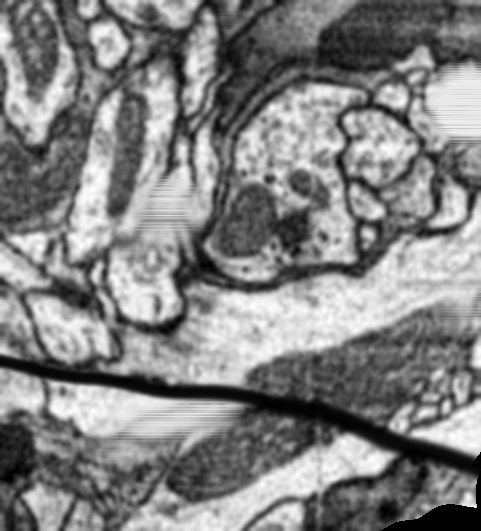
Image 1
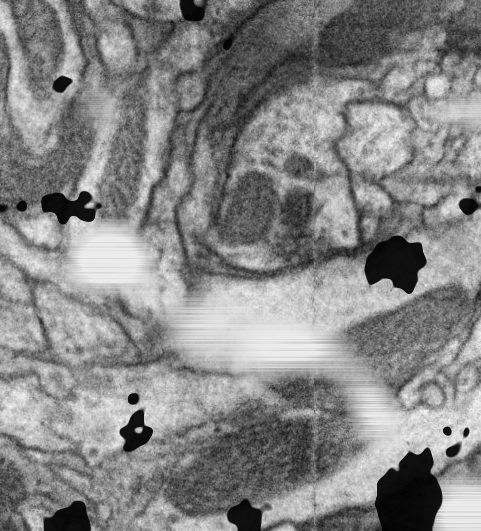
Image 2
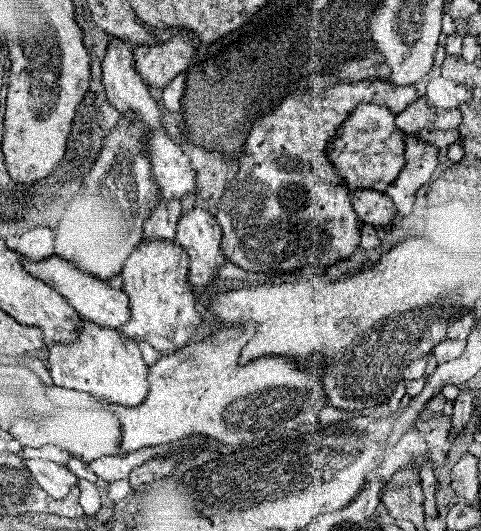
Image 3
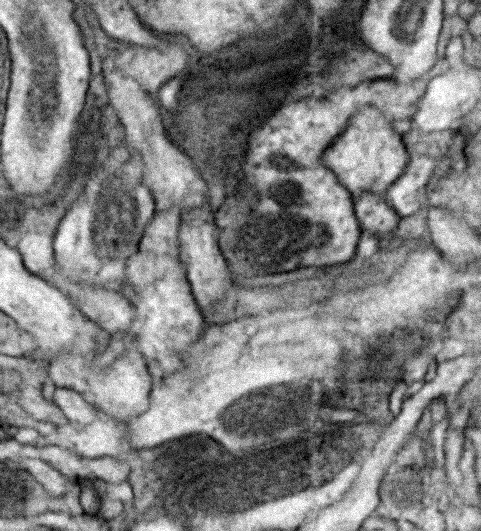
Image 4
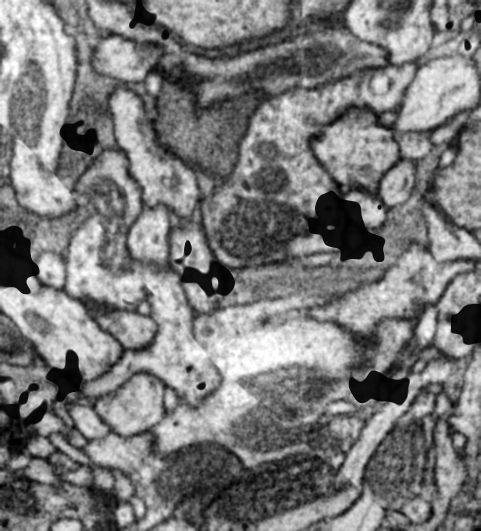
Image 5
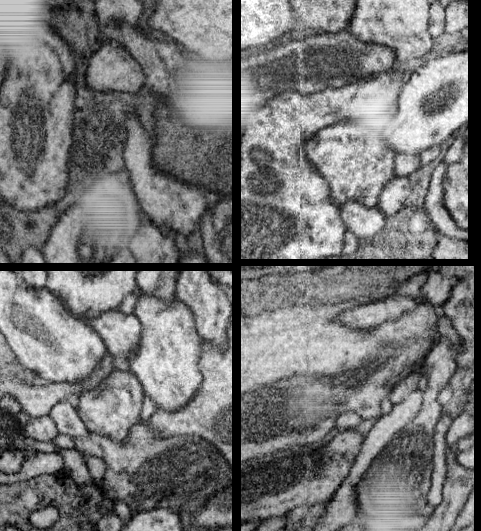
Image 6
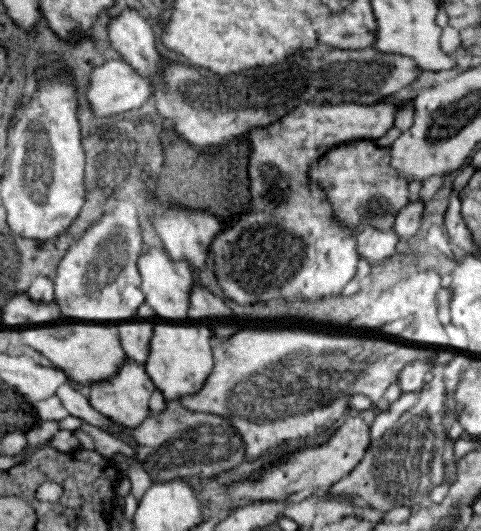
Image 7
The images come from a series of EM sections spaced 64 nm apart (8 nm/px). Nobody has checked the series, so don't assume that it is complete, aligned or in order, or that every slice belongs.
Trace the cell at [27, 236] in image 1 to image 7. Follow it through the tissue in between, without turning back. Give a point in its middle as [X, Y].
[42, 290]

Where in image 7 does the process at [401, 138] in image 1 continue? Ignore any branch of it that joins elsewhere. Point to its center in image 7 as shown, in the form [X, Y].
[358, 176]

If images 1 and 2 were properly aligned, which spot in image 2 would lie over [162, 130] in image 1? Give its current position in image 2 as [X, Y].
[164, 122]

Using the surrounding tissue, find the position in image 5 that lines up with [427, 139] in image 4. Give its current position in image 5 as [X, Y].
[415, 128]

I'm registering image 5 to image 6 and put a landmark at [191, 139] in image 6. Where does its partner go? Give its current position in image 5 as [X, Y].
[188, 131]

